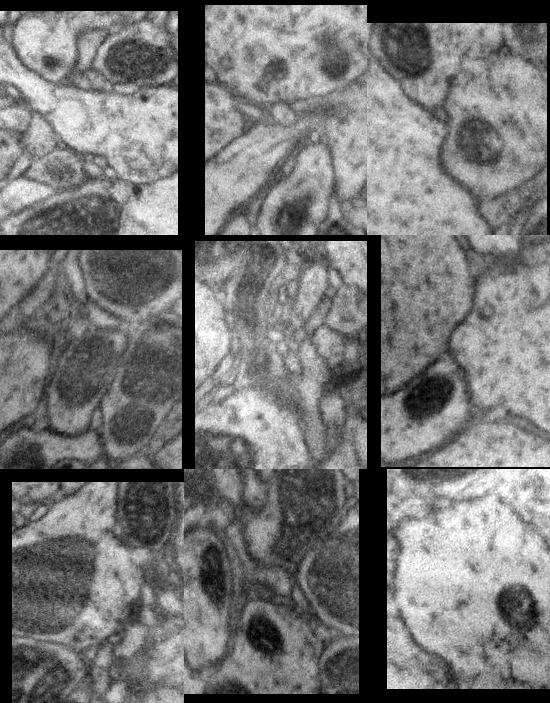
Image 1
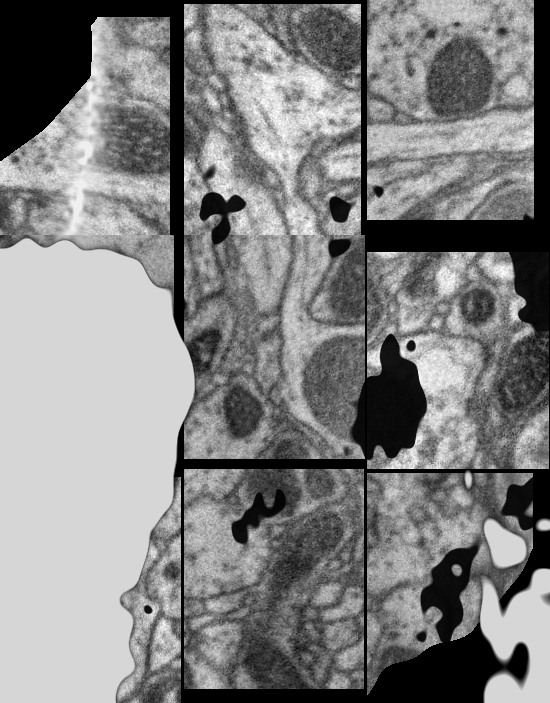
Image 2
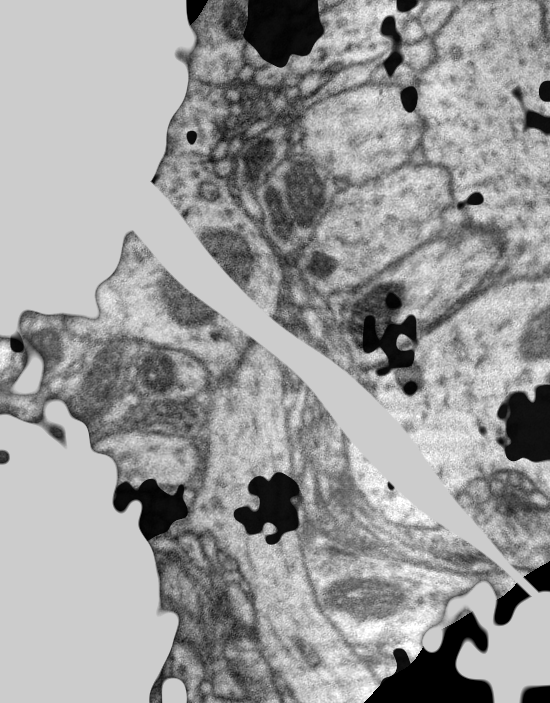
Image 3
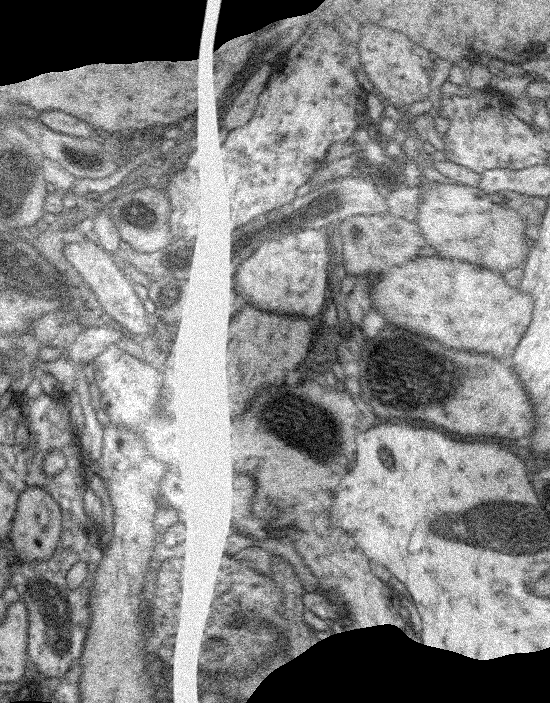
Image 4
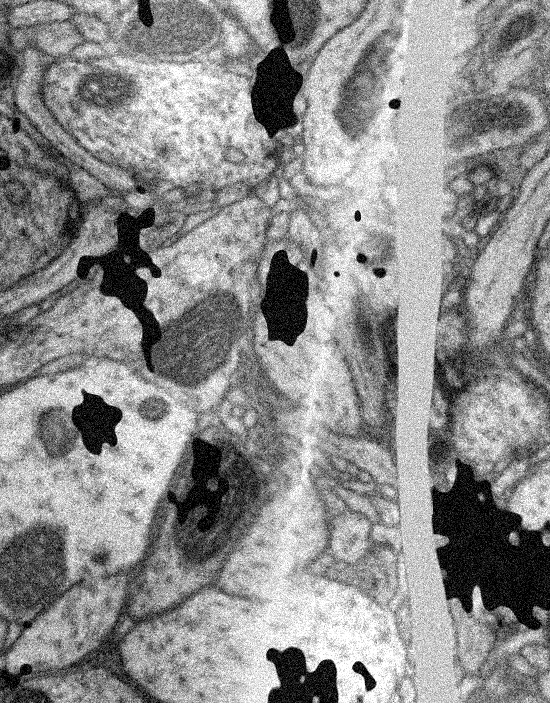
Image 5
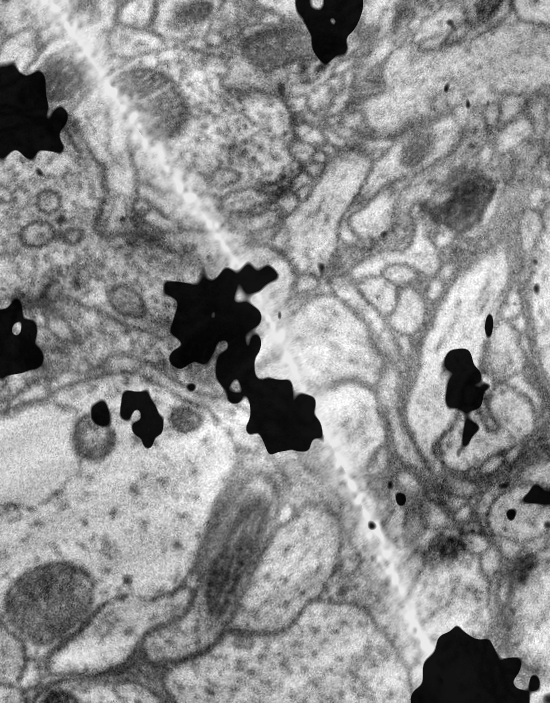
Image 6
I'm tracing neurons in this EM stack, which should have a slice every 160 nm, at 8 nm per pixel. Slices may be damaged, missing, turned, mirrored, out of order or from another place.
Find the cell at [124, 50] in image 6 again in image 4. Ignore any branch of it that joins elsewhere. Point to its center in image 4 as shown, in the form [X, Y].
[5, 652]

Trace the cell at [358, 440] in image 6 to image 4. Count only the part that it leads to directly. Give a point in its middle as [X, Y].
[292, 273]

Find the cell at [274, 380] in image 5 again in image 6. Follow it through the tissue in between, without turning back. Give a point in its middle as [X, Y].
[333, 343]

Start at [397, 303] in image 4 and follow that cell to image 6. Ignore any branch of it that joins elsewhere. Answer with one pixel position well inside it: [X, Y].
[300, 558]

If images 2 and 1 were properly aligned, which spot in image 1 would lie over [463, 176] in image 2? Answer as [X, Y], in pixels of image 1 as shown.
[21, 388]

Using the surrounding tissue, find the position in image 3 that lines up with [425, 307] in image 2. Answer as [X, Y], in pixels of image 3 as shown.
[90, 378]

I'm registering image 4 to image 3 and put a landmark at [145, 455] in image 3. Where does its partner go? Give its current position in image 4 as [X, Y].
[107, 356]

